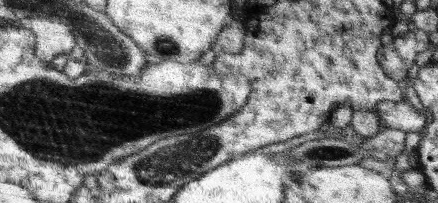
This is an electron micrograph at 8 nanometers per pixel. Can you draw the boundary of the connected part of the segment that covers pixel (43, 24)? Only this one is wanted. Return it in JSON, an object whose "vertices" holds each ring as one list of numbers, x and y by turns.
{"vertices":[[37,16,36,18,29,17,29,19,21,19,20,23,24,29,33,31,36,35,36,49,35,53,44,62,51,63,51,60,57,55,69,54,71,49,75,47,76,41,74,35,69,29,69,26,63,21,60,21,58,16]]}

